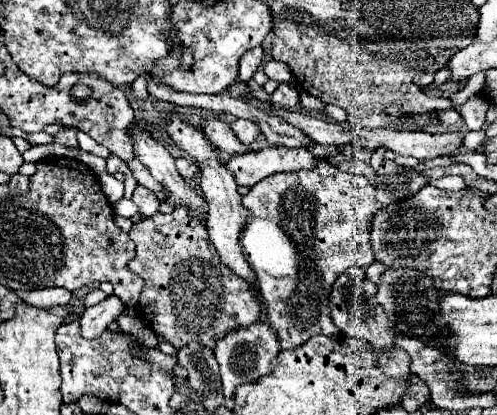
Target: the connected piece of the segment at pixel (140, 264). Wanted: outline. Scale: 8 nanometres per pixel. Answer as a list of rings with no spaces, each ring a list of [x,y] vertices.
[[[183,205],[169,215],[155,213],[155,217],[135,223],[129,231],[129,237],[135,243],[135,257],[127,263],[127,269],[131,269],[145,281],[137,305],[139,315],[155,335],[163,337],[175,349],[181,349],[191,341],[207,349],[215,349],[215,341],[219,341],[219,337],[225,337],[227,333],[239,327],[253,325],[261,319],[263,303],[259,301],[259,293],[255,293],[255,289],[251,289],[247,281],[243,281],[239,275],[227,269],[227,265],[221,263],[215,245],[211,245],[209,241],[205,221],[195,221],[195,217],[191,217],[191,213],[183,209]]]

